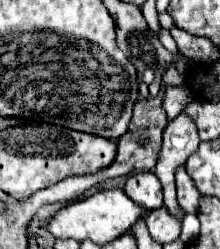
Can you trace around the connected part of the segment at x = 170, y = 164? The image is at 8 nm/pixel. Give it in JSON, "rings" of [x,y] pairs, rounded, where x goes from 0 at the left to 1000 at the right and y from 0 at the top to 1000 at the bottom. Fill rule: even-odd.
{"rings":[[[827,450],[800,482],[782,482],[745,522],[745,578],[718,627],[718,651],[700,667],[700,699],[736,739],[745,771],[745,819],[764,843],[827,884],[827,843],[800,811],[800,739],[791,739],[791,691],[818,659],[855,643],[855,627],[900,594],[900,514],[891,498]]]}

